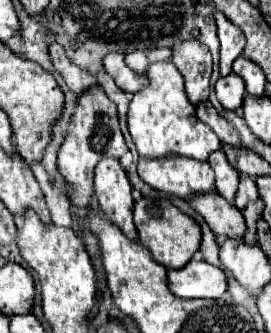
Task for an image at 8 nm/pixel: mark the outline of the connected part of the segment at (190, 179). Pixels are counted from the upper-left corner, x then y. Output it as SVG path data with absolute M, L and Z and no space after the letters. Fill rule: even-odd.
M168 155L168 159L140 157L138 175L152 189L182 199L198 191L214 191L212 167L208 163L196 163L194 159L180 159L180 155Z

